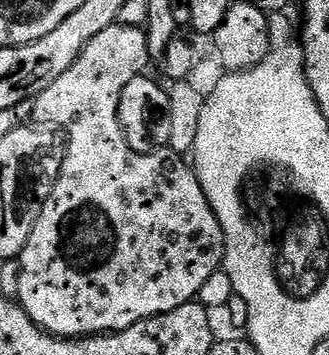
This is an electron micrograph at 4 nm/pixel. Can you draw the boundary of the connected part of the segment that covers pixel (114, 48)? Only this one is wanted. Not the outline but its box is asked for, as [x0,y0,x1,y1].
[16,25,226,339]

